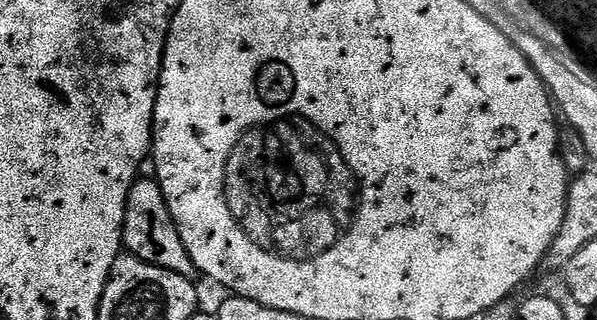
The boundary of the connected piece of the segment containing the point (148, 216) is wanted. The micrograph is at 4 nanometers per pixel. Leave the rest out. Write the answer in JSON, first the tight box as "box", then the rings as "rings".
{"box":[122,179,197,279],"rings":[[[137,179],[130,187],[124,212],[122,245],[131,256],[142,259],[154,267],[162,267],[166,271],[189,279],[197,276],[197,267],[182,243],[182,235],[178,235],[178,227],[170,215],[170,207],[162,195],[159,181],[155,179]]]}

